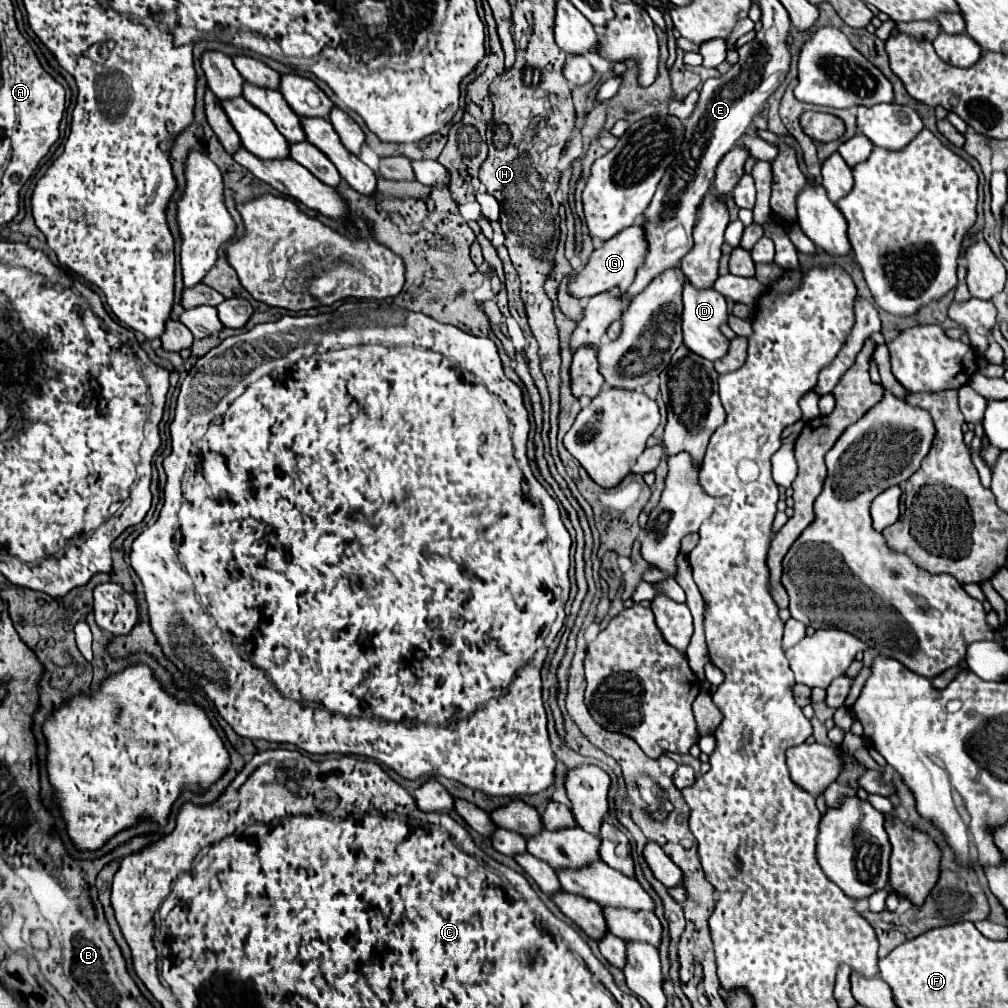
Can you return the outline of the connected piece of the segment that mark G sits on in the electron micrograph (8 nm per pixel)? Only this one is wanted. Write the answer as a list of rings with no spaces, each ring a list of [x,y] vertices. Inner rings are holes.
[[[632,224],[624,232],[618,232],[612,240],[606,240],[600,248],[596,248],[586,264],[586,268],[570,280],[570,294],[576,298],[596,296],[614,286],[620,288],[620,294],[628,290],[636,276],[636,268],[644,262],[644,252],[648,252],[648,240],[644,240],[644,224]]]

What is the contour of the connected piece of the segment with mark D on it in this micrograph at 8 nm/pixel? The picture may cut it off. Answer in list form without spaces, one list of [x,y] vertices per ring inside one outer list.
[[[690,280],[684,282],[684,292],[682,292],[682,302],[684,302],[684,312],[682,312],[682,330],[684,330],[684,344],[708,358],[708,360],[718,360],[718,358],[724,358],[728,354],[728,348],[730,348],[730,340],[720,332],[720,326],[728,322],[728,304],[726,304],[726,298],[716,292],[712,286],[706,288],[706,290],[698,290],[692,286]]]

